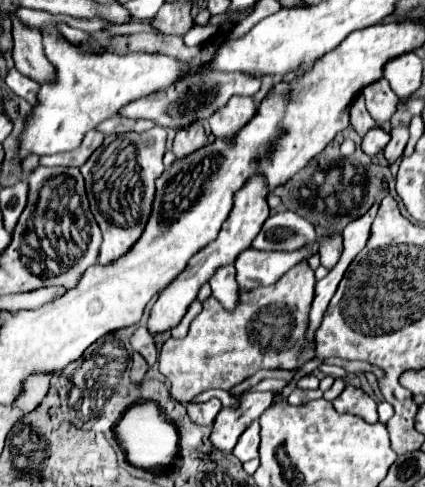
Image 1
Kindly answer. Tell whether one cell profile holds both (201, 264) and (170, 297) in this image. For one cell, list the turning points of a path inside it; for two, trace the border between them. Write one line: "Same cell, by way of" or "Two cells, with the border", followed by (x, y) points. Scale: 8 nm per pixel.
Same cell, by way of (181, 278)

